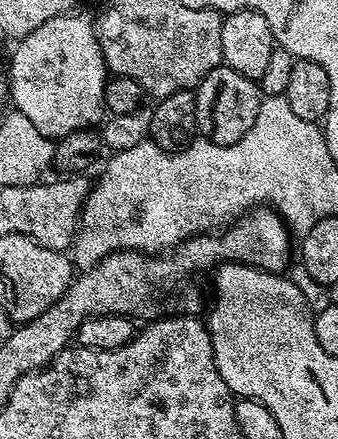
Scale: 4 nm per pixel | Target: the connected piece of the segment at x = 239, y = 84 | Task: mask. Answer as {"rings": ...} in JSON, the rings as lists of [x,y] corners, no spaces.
{"rings":[[[226,65],[215,67],[201,81],[196,92],[196,129],[214,145],[234,145],[250,133],[258,117],[262,92],[255,79],[246,77]]]}

